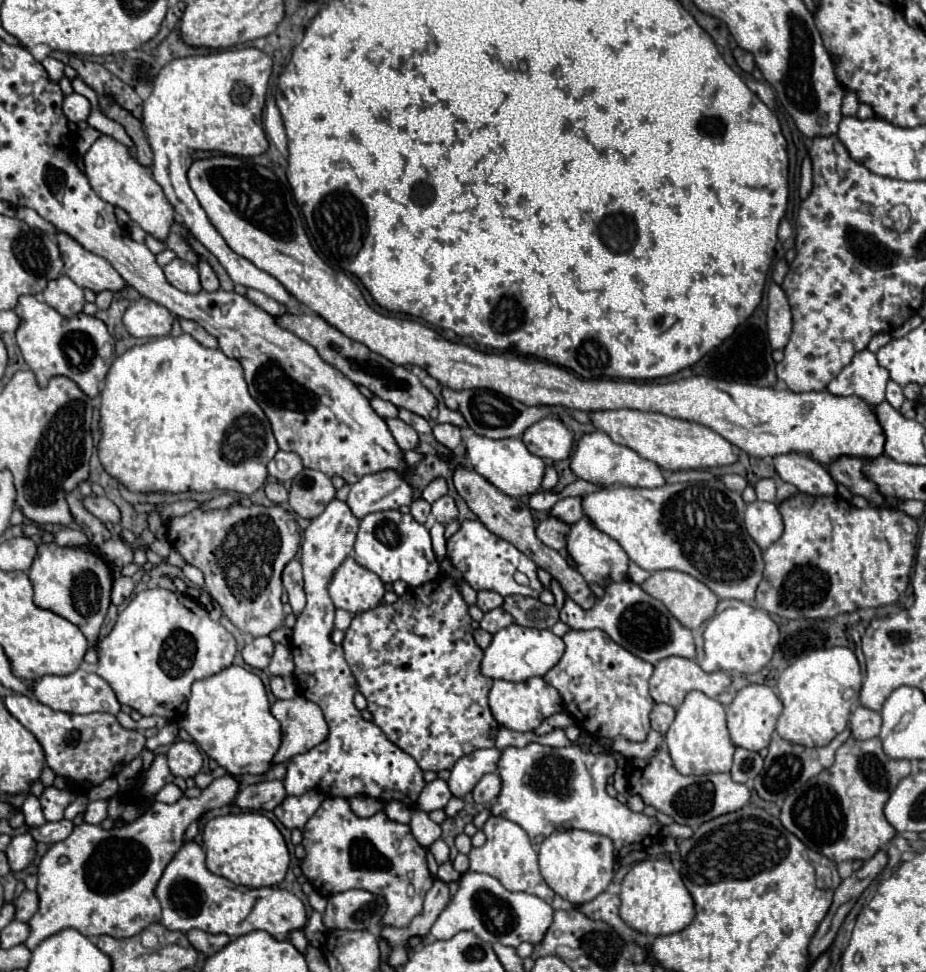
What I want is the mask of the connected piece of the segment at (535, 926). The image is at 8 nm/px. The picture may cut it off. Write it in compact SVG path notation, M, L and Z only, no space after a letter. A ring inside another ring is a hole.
M468 870L462 874L458 892L452 896L450 904L438 916L430 932L438 940L448 940L458 932L468 930L488 944L500 942L504 946L516 948L520 942L538 944L544 938L548 926L552 924L552 914L552 906L538 896L526 892L510 892L494 876Z

